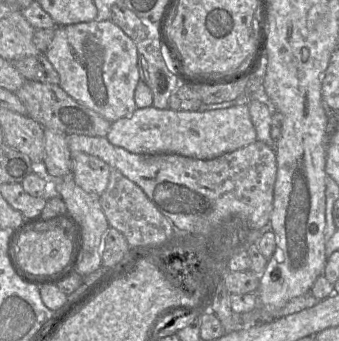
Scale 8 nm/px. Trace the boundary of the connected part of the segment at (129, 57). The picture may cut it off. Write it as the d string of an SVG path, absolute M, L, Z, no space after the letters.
M88 21L55 27L55 36L45 52L60 77L59 86L72 98L110 122L131 116L137 109L135 88L140 80L136 43L113 21Z

